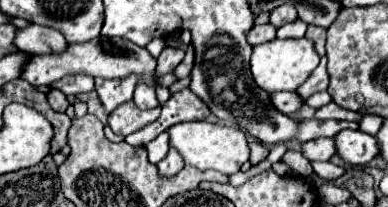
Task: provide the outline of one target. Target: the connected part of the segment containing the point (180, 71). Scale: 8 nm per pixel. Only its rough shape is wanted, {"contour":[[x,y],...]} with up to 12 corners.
{"contour":[[187,45],[185,59],[175,67],[177,79],[189,77],[193,69],[193,49]]}

